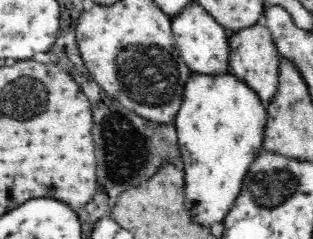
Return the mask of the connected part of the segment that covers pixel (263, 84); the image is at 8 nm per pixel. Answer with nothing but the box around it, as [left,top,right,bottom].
[229,23,282,105]

